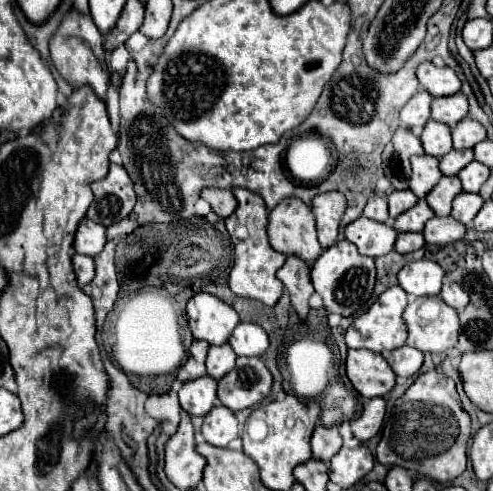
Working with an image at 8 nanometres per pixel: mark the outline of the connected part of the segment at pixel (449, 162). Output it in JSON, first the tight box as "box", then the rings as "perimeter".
{"box":[441,149,473,175],"perimeter":[[[453,149],[441,159],[441,173],[443,175],[457,175],[471,161],[473,161],[473,149],[463,149],[463,151]]]}

